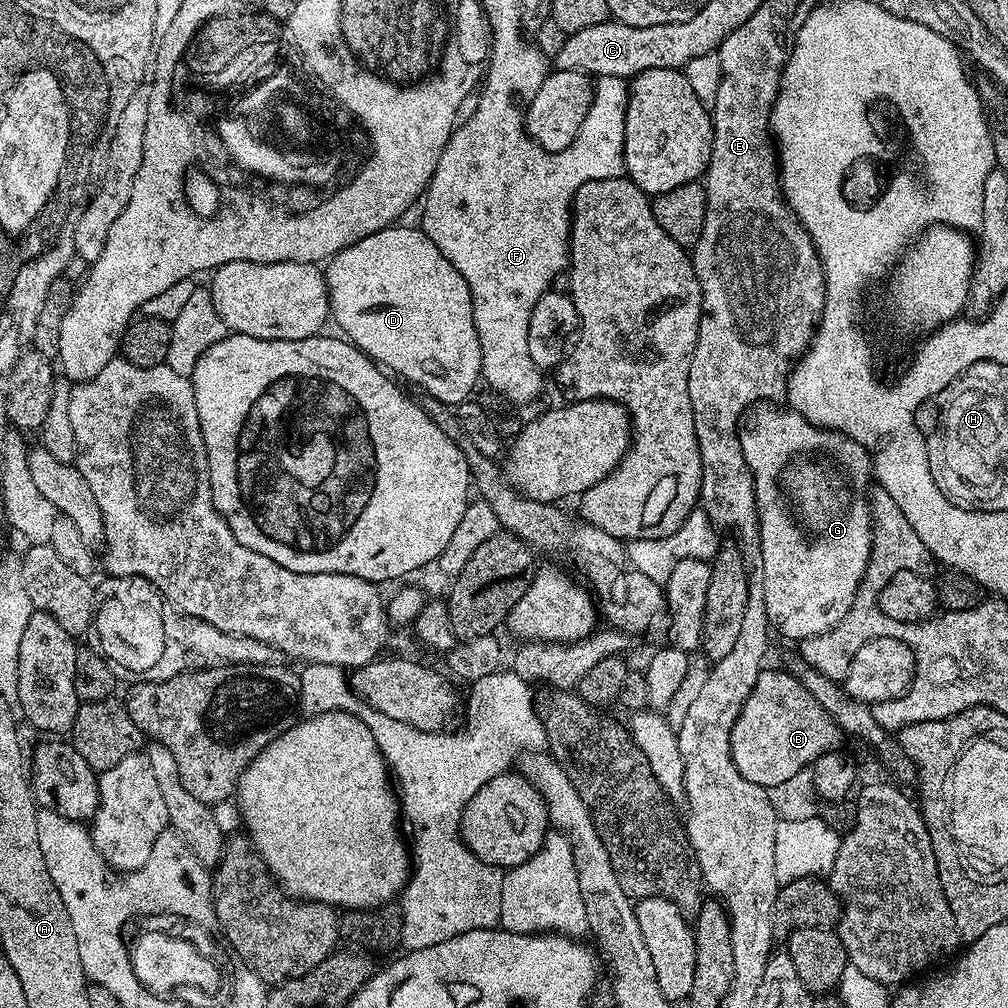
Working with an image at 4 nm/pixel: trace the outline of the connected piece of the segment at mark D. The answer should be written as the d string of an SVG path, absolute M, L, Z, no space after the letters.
M400 227L377 228L374 234L361 236L354 246L346 246L346 250L342 250L337 256L327 261L323 274L325 286L328 288L328 304L331 308L330 316L334 322L336 319L337 326L341 328L339 331L351 343L355 344L360 351L365 352L370 359L375 360L381 368L395 374L401 381L409 380L410 383L417 384L420 388L425 388L426 391L424 392L429 397L441 400L449 406L457 406L467 401L473 395L471 394L472 391L474 391L473 393L477 391L476 383L479 385L482 380L480 375L482 350L478 342L478 330L474 326L474 310L472 309L470 286L466 286L466 278L462 278L462 274L458 274L458 270L454 270L454 266L450 266L450 262L446 262L446 254L442 254L442 250L438 250L438 246L434 246L434 242L430 242L430 238L424 231L417 231L415 227L413 227L414 229Z

